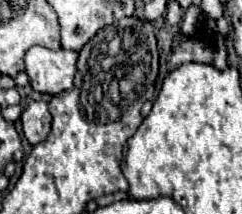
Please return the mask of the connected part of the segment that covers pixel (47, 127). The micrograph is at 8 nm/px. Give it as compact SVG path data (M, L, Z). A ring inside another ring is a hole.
M31 102L21 114L21 122L23 134L31 146L43 142L51 132L51 114L47 110L47 102Z

